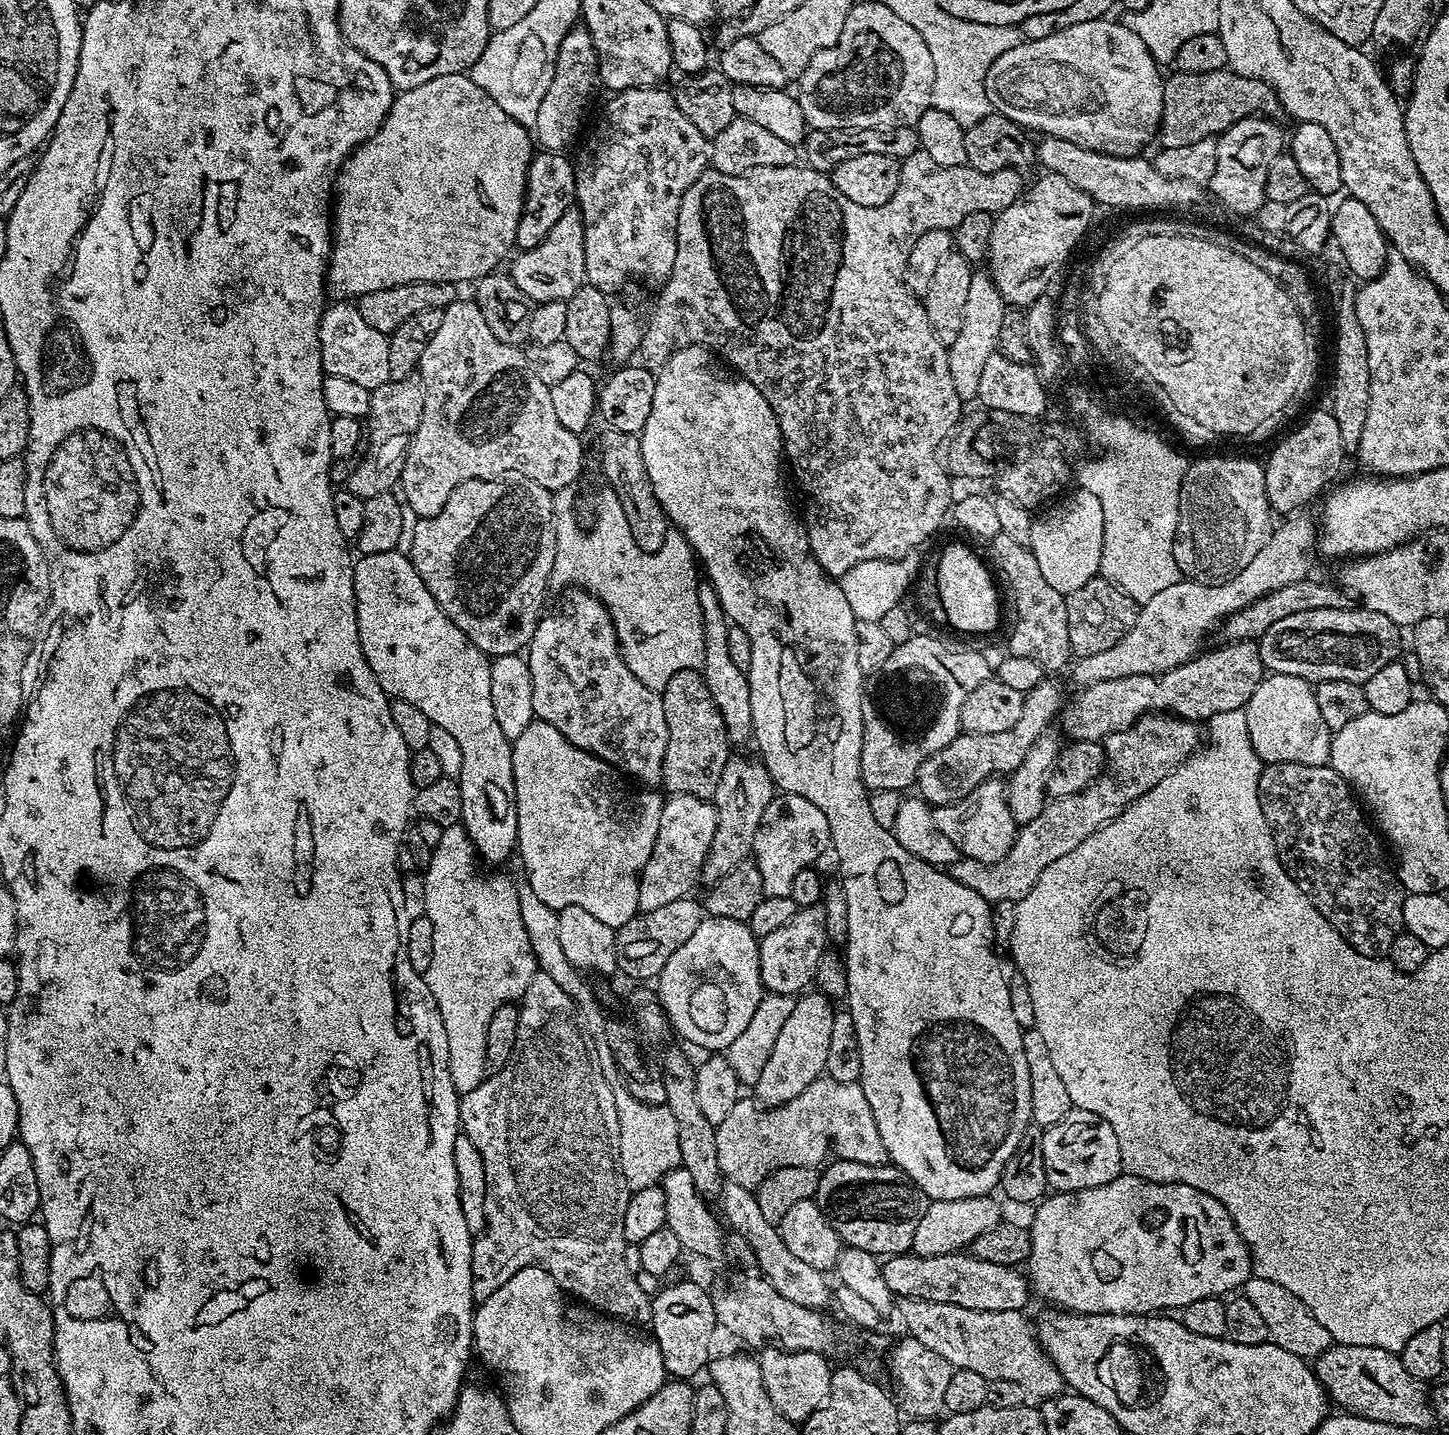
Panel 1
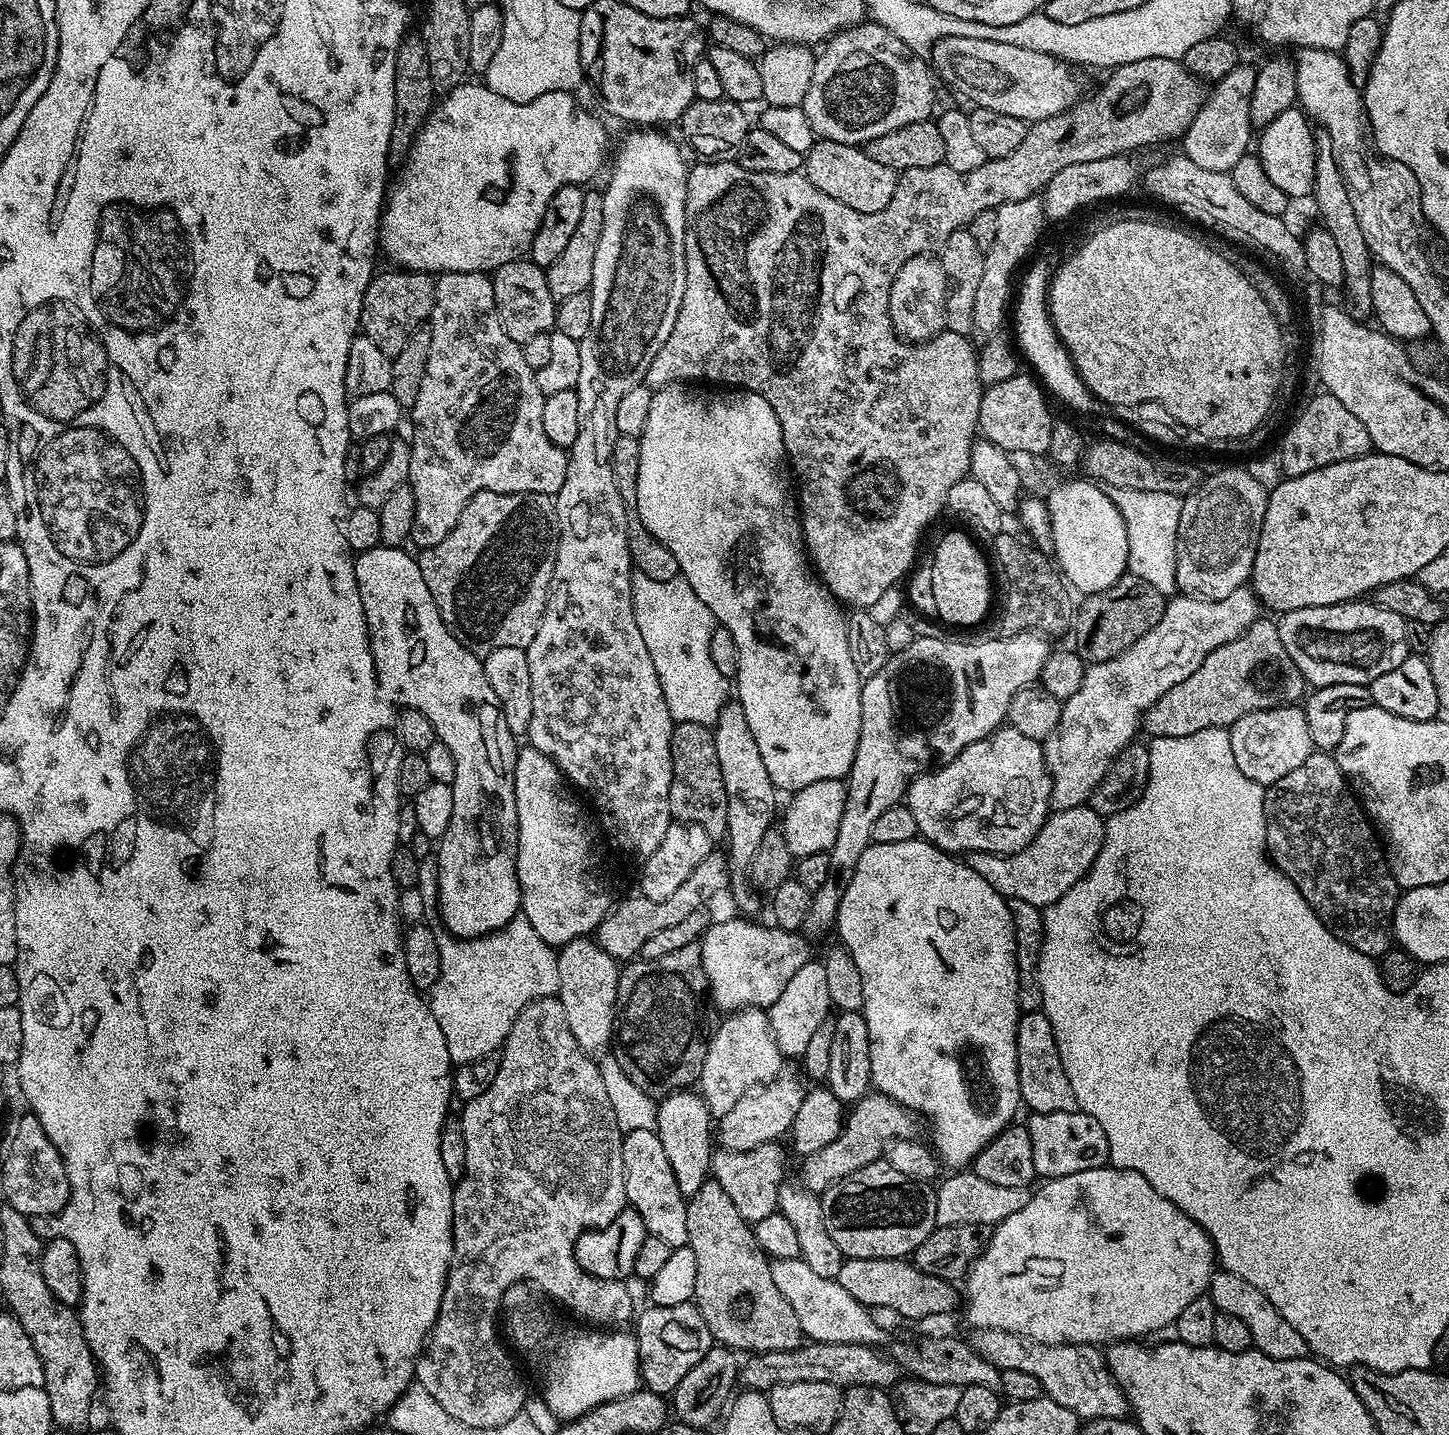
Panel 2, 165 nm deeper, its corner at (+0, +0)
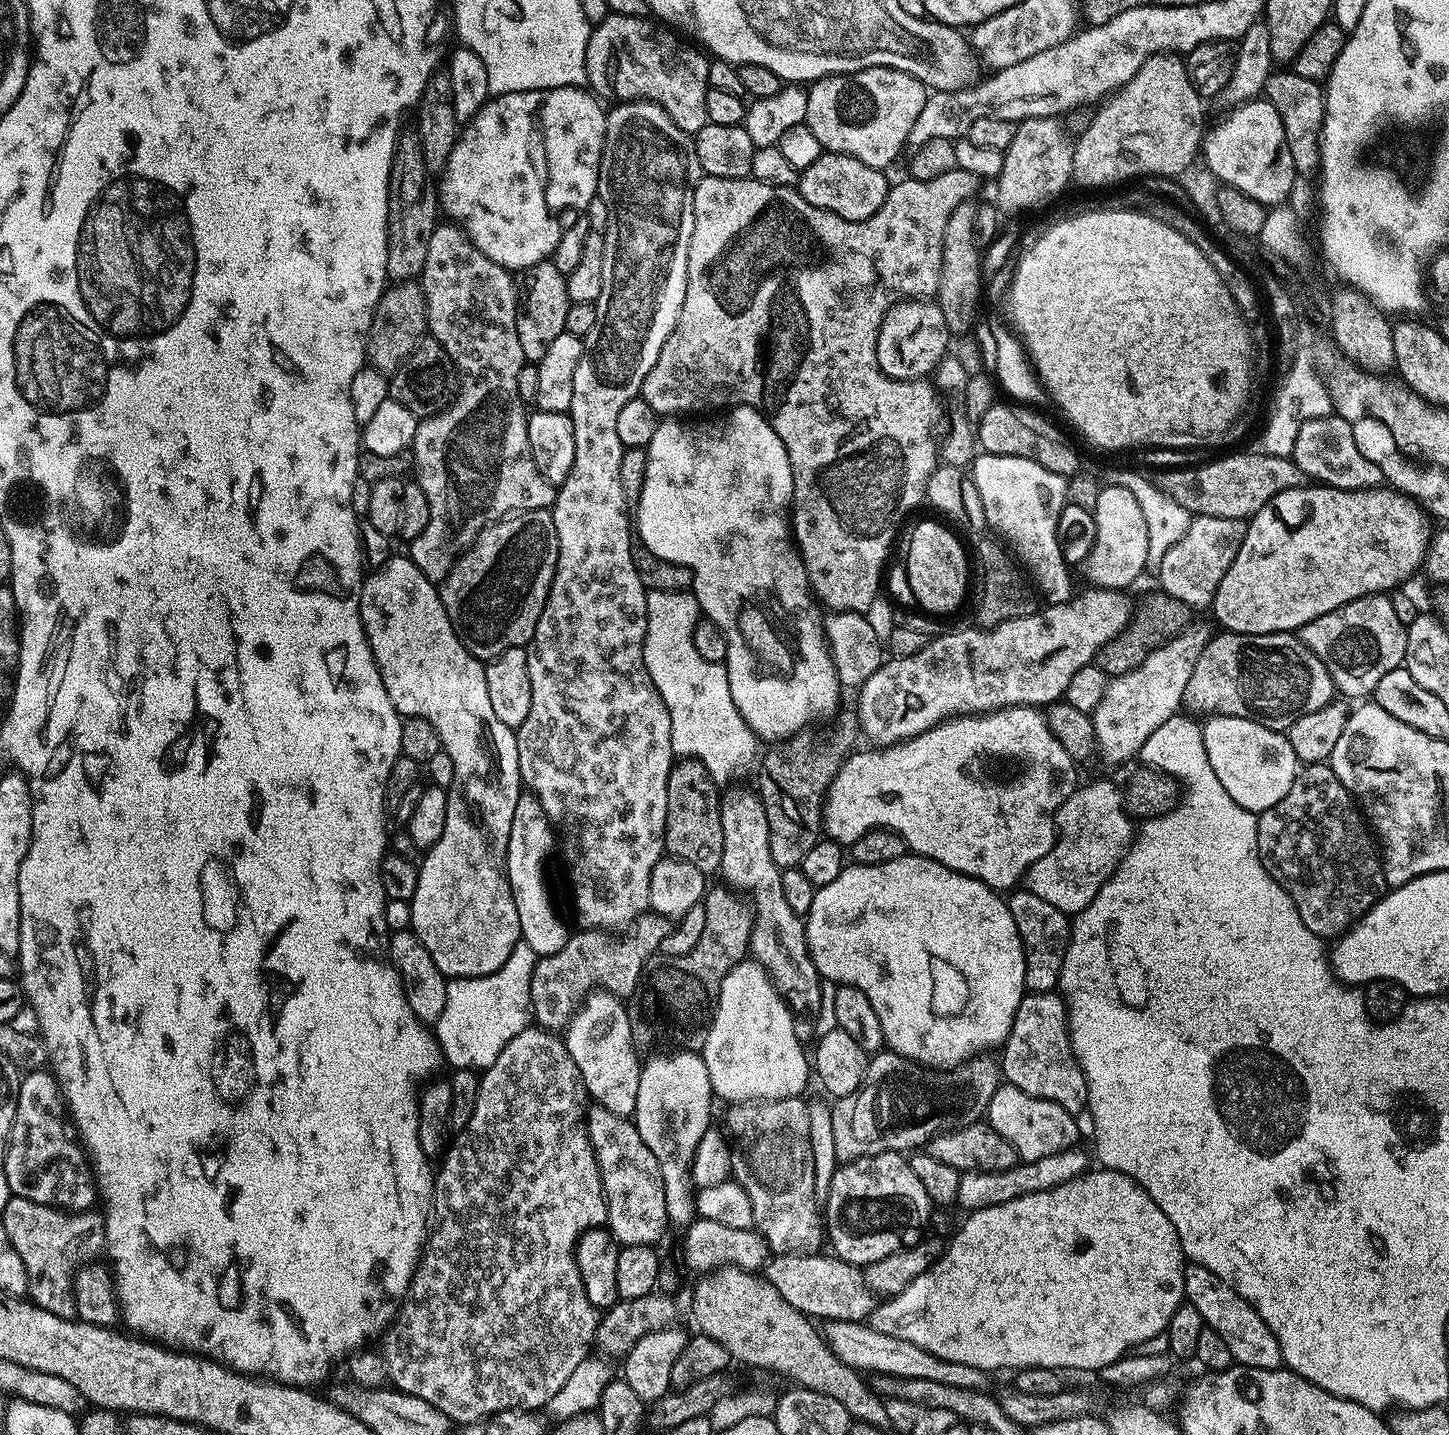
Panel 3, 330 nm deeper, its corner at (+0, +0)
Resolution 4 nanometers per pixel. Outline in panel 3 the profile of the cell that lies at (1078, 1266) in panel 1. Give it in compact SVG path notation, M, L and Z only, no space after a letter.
M1112 1168L1089 1170L1062 1186L1054 1186L1045 1192L1026 1194L1022 1198L1014 1198L998 1206L983 1208L971 1213L967 1218L969 1220L957 1230L956 1237L952 1241L950 1239L947 1241L944 1255L935 1260L922 1274L918 1274L918 1278L914 1278L914 1282L906 1285L898 1295L877 1303L870 1317L870 1326L878 1330L878 1334L914 1342L914 1346L922 1346L922 1350L938 1358L946 1358L946 1362L960 1362L962 1366L974 1366L989 1374L1000 1372L1003 1368L1019 1370L1034 1366L1046 1366L1057 1370L1073 1368L1076 1372L1096 1374L1100 1369L1110 1366L1115 1360L1122 1359L1133 1350L1151 1345L1148 1343L1155 1336L1163 1337L1168 1331L1170 1318L1174 1318L1174 1310L1178 1310L1178 1306L1185 1303L1186 1257L1170 1218L1166 1218L1166 1214L1158 1210L1158 1202L1154 1202L1154 1198L1150 1198L1150 1194L1146 1194L1146 1190L1142 1190L1142 1186L1134 1182L1134 1178L1115 1172Z

